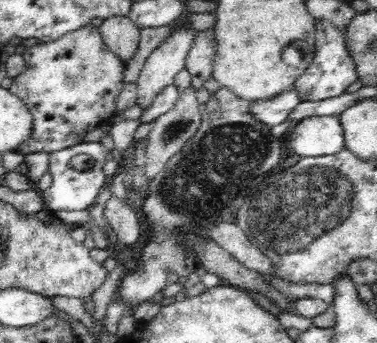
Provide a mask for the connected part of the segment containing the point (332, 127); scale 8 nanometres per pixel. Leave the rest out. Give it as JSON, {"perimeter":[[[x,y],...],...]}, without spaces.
{"perimeter":[[[313,115],[293,124],[287,143],[299,157],[320,158],[344,150],[345,137],[339,116]]]}

